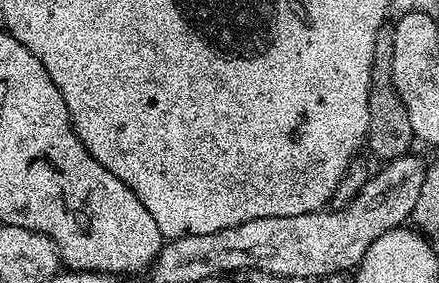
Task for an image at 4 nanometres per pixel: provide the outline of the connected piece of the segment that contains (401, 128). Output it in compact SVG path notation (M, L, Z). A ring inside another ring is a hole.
M384 25L380 33L376 33L376 45L372 49L372 69L370 70L370 88L368 89L368 109L370 124L366 134L368 151L378 161L389 161L401 155L411 154L416 140L412 133L412 121L408 121L408 109L400 101L400 93L396 93L396 85L392 77L392 53L396 53L396 33L393 26Z

